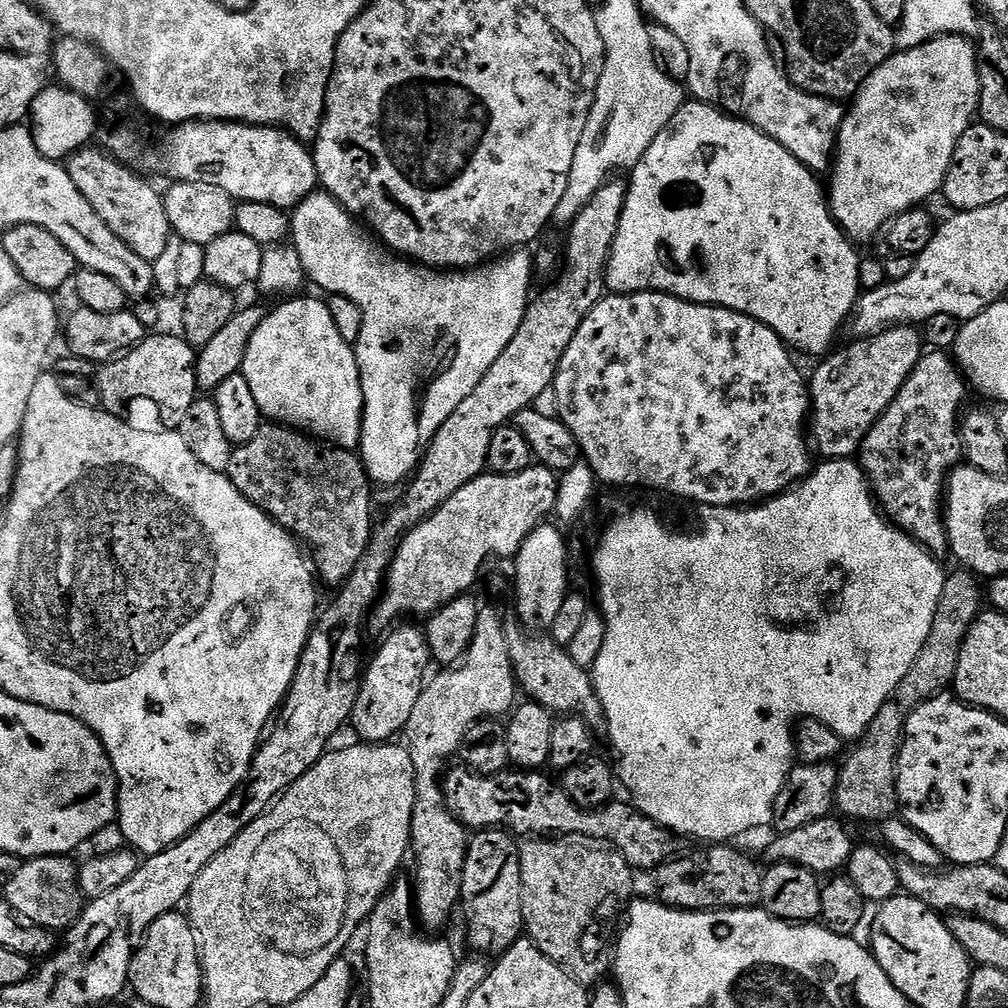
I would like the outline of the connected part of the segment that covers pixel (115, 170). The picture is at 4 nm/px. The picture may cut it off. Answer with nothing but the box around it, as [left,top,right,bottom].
[66,146,173,262]

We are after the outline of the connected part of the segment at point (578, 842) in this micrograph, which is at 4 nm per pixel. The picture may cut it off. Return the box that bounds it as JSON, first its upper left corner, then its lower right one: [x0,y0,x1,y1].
[520,838,634,985]

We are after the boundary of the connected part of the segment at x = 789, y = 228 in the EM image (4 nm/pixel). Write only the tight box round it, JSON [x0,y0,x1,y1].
[606,102,862,358]

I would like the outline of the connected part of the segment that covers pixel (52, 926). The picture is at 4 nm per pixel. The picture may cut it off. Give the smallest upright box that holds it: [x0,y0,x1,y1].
[3,855,86,930]

